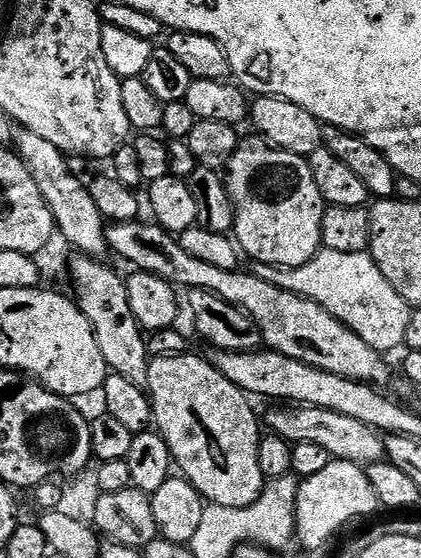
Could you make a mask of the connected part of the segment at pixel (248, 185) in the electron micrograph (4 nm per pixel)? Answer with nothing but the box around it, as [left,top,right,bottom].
[226,139,326,269]

